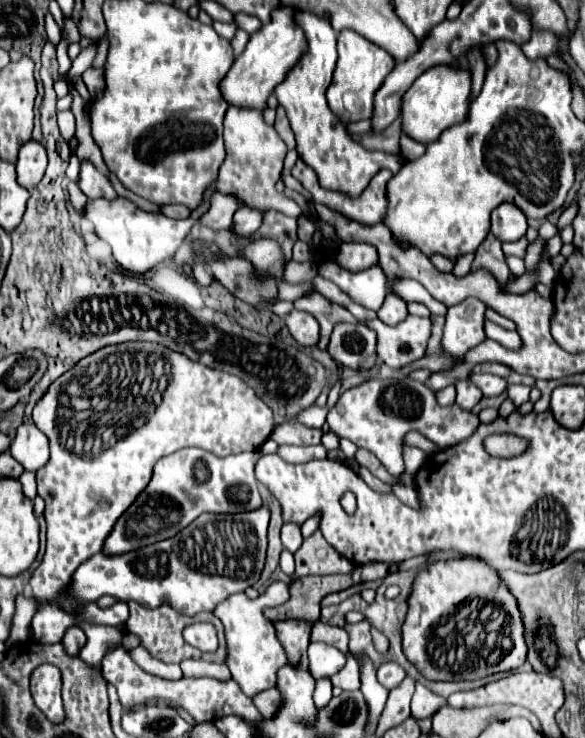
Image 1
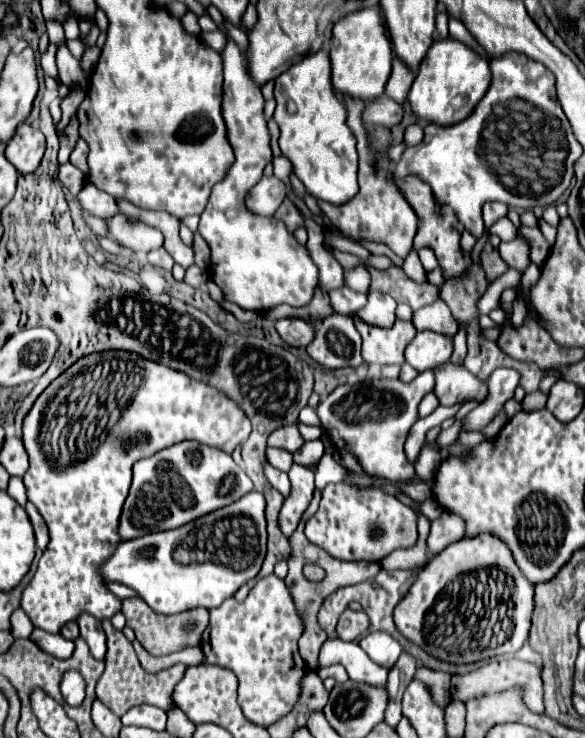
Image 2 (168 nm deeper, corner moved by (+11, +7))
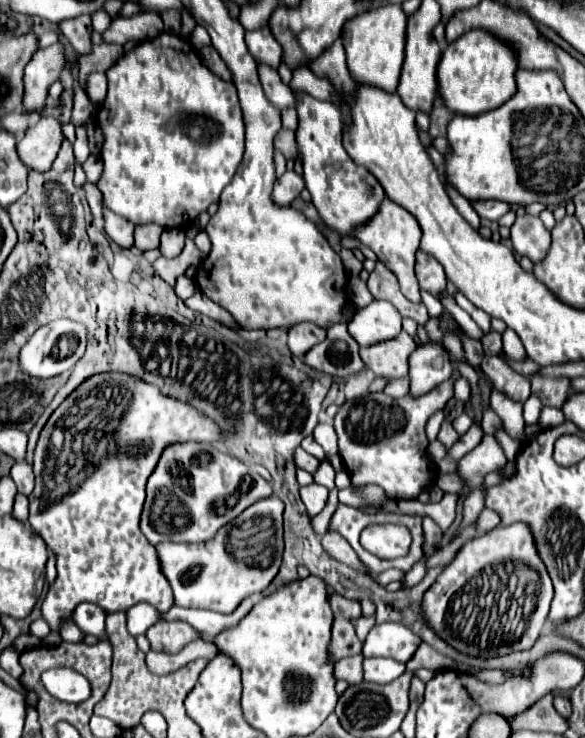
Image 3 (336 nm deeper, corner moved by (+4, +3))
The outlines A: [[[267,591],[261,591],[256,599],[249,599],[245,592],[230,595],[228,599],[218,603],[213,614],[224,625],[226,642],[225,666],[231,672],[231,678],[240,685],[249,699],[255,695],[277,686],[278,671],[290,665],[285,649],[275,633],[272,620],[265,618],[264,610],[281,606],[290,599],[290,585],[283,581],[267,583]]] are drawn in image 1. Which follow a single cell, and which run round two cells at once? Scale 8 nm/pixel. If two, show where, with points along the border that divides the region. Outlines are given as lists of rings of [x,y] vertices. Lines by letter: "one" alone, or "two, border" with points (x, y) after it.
A: one

